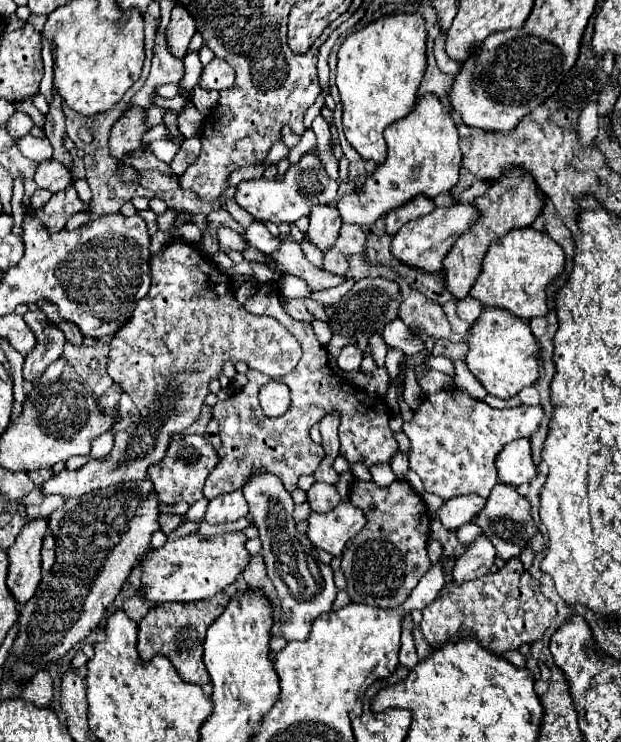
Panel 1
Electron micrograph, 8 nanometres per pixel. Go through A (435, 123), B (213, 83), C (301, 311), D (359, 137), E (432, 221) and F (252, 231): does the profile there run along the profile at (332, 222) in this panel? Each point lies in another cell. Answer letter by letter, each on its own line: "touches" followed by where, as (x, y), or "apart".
A: touches (339, 213)
B: apart
C: apart
D: apart
E: apart
F: apart

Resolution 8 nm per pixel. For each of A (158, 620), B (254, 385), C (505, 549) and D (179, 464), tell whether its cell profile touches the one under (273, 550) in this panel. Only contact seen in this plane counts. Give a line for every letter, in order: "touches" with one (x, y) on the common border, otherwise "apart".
A: apart
B: touches (272, 474)
C: apart
D: apart

